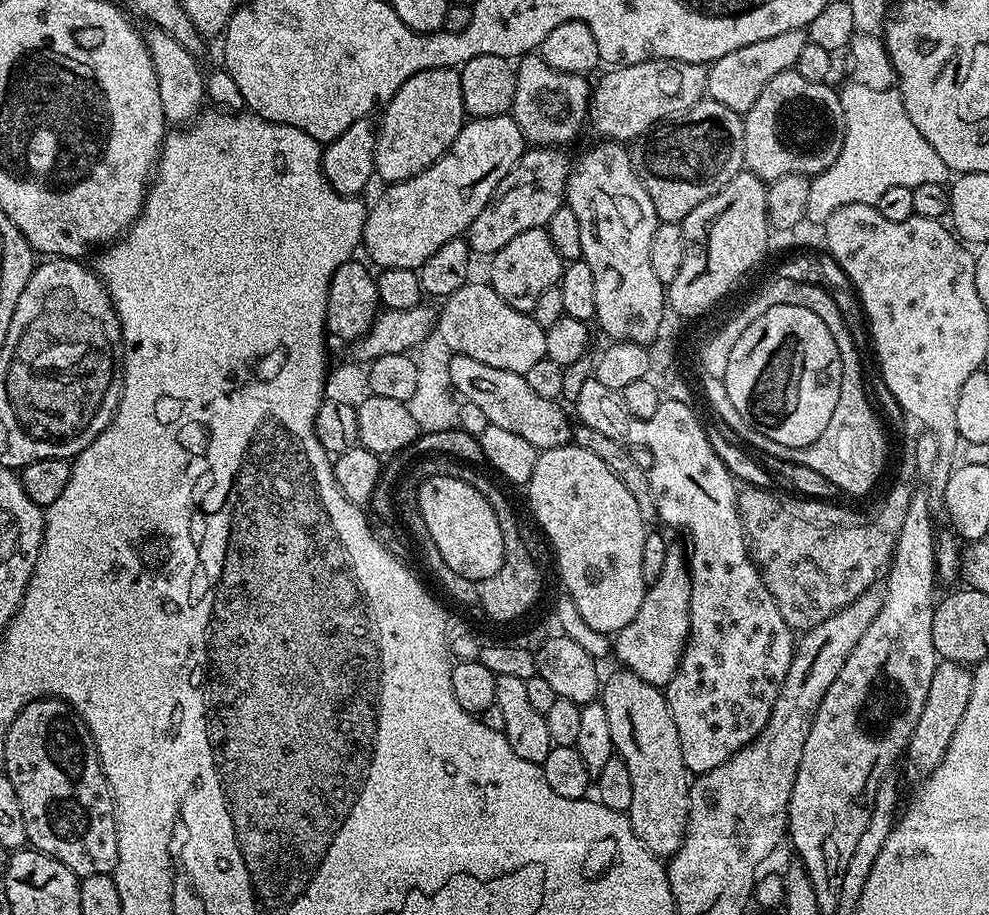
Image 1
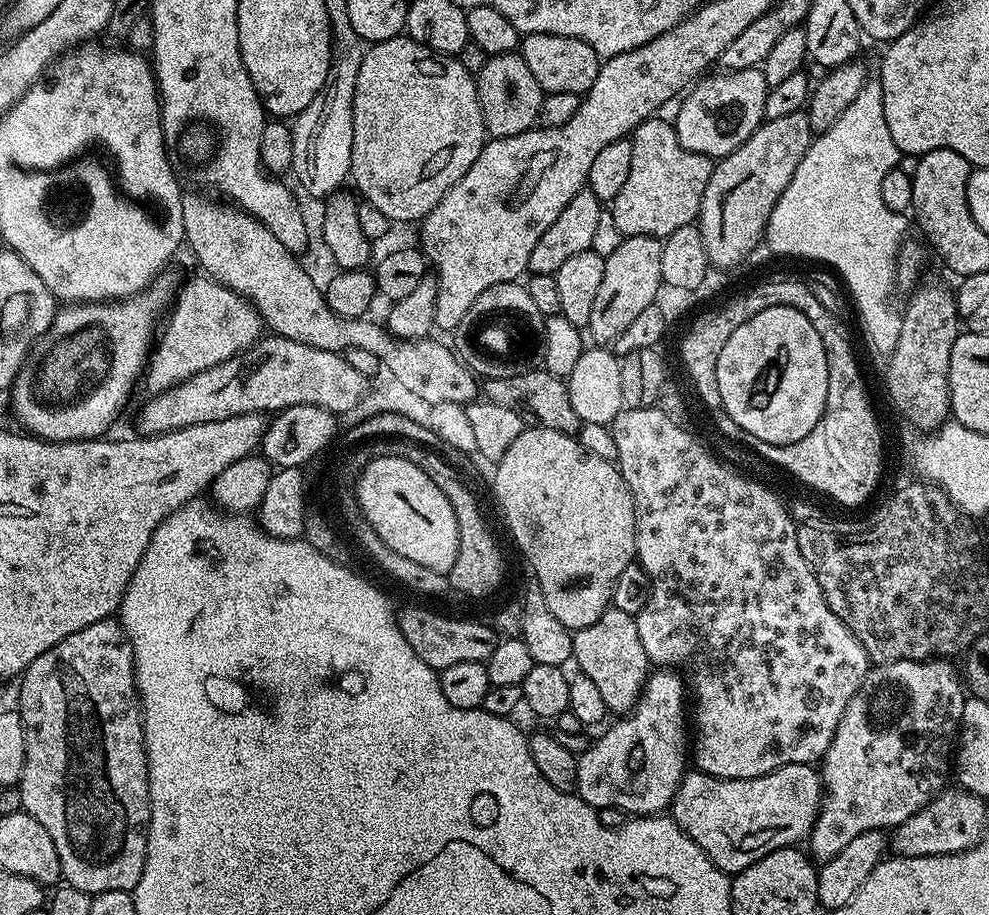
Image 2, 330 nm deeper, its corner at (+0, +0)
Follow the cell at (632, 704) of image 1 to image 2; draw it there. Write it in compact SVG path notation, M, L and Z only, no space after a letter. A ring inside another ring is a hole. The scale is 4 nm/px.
M611 606L594 626L572 632L572 660L575 667L594 682L612 714L627 714L636 707L650 675L650 661L642 646L642 638L638 638L635 616L622 614L622 610Z

